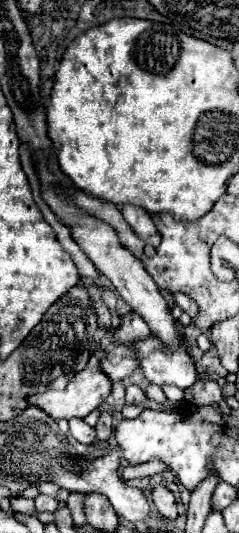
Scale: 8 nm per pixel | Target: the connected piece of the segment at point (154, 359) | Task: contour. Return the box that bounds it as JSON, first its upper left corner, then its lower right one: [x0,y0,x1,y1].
[130,336,196,390]

